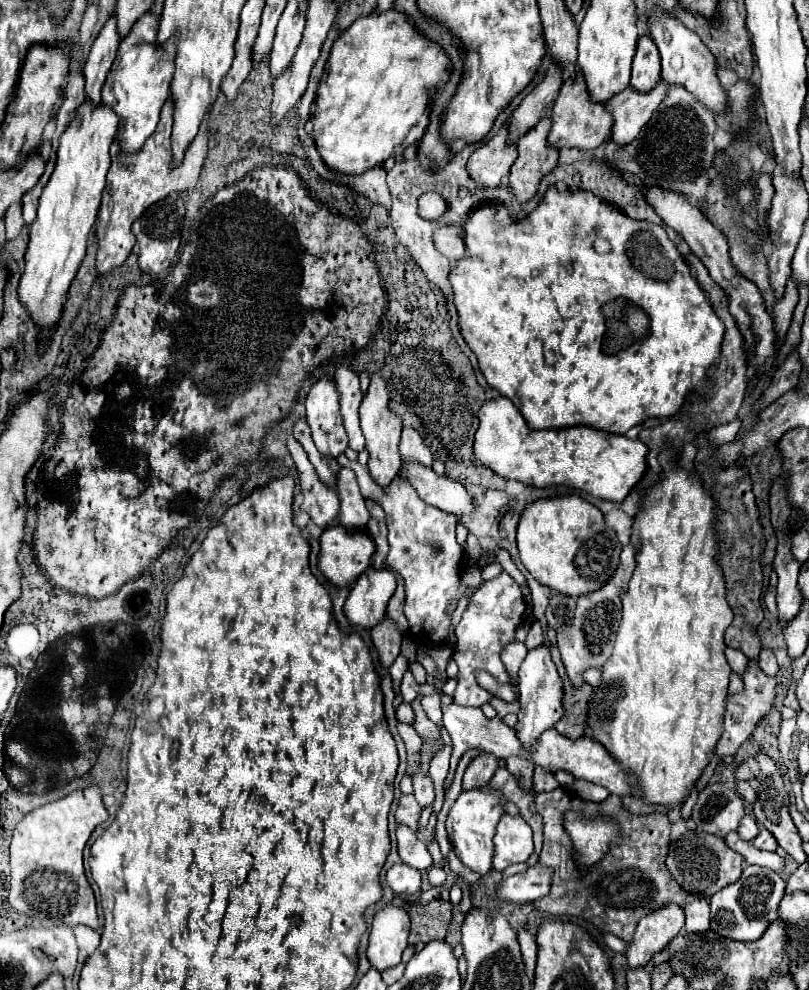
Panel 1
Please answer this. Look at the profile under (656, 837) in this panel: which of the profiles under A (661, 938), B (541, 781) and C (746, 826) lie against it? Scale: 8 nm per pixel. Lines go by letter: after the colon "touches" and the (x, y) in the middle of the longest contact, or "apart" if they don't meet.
A: touches (651, 913)
B: touches (547, 791)
C: apart

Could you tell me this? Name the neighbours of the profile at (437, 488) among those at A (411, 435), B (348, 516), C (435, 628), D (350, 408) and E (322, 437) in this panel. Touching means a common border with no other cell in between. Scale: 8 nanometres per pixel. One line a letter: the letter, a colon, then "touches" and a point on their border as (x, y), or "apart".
A: touches (418, 464)
B: apart
C: touches (427, 503)
D: apart
E: apart

